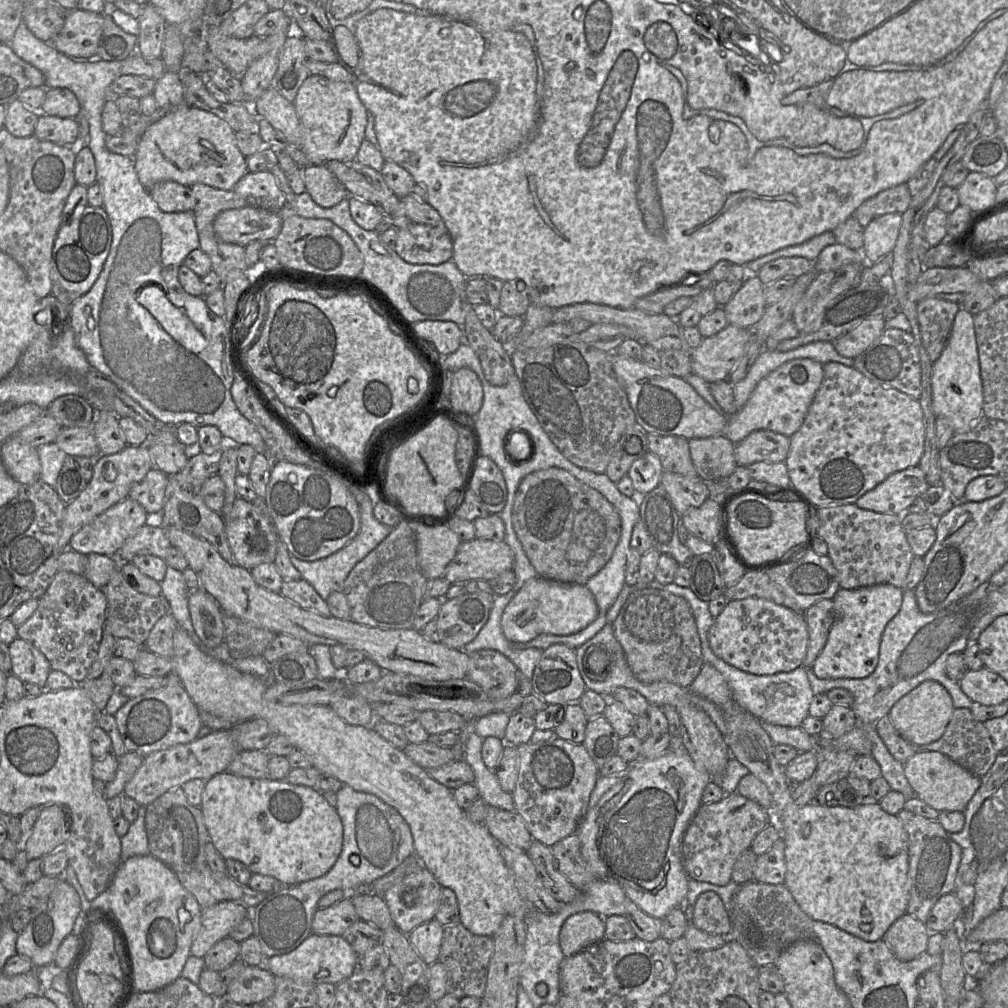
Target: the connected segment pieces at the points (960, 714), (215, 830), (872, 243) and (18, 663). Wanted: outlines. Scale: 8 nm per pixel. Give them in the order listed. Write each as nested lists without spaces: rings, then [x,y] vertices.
[[[955,708],[943,736],[917,749],[918,751],[939,751],[981,778],[990,770],[996,759],[996,750],[988,730],[968,708]]]
[[[222,772],[205,781],[199,808],[211,842],[224,859],[240,861],[252,874],[272,876],[285,886],[325,875],[342,850],[341,819],[314,788]]]
[[[889,213],[876,217],[864,228],[861,251],[867,263],[875,263],[892,253],[901,223],[902,214]]]
[[[19,637],[8,647],[11,657],[10,673],[23,683],[32,683],[46,689],[46,681],[52,669],[44,654]]]

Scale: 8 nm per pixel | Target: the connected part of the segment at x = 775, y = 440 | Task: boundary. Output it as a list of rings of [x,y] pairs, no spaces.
[[[756,430],[734,446],[737,465],[749,466],[755,462],[785,462],[790,448],[790,437],[770,430]]]

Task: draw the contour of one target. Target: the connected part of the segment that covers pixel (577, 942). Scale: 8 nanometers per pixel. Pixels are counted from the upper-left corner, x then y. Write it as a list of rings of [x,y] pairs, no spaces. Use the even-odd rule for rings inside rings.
[[[591,911],[573,914],[562,925],[559,939],[564,958],[573,956],[605,939],[604,918]]]

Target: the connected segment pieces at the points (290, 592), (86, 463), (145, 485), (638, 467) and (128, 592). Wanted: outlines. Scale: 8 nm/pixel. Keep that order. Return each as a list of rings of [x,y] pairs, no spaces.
[[[302,578],[297,581],[283,581],[280,594],[305,610],[315,612],[322,617],[331,616],[326,601]]]
[[[68,455],[58,475],[55,490],[61,500],[68,504],[79,496],[90,481],[95,458]]]
[[[153,467],[144,478],[134,484],[128,497],[136,500],[149,516],[157,517],[165,504],[168,476]]]
[[[651,452],[635,460],[627,476],[631,478],[634,489],[639,495],[646,495],[661,483],[664,470],[660,460]]]
[[[120,568],[115,569],[108,583],[100,589],[107,599],[105,630],[115,638],[130,638],[144,644],[155,623],[169,612],[169,602],[162,594],[150,596],[136,591],[125,580]]]

